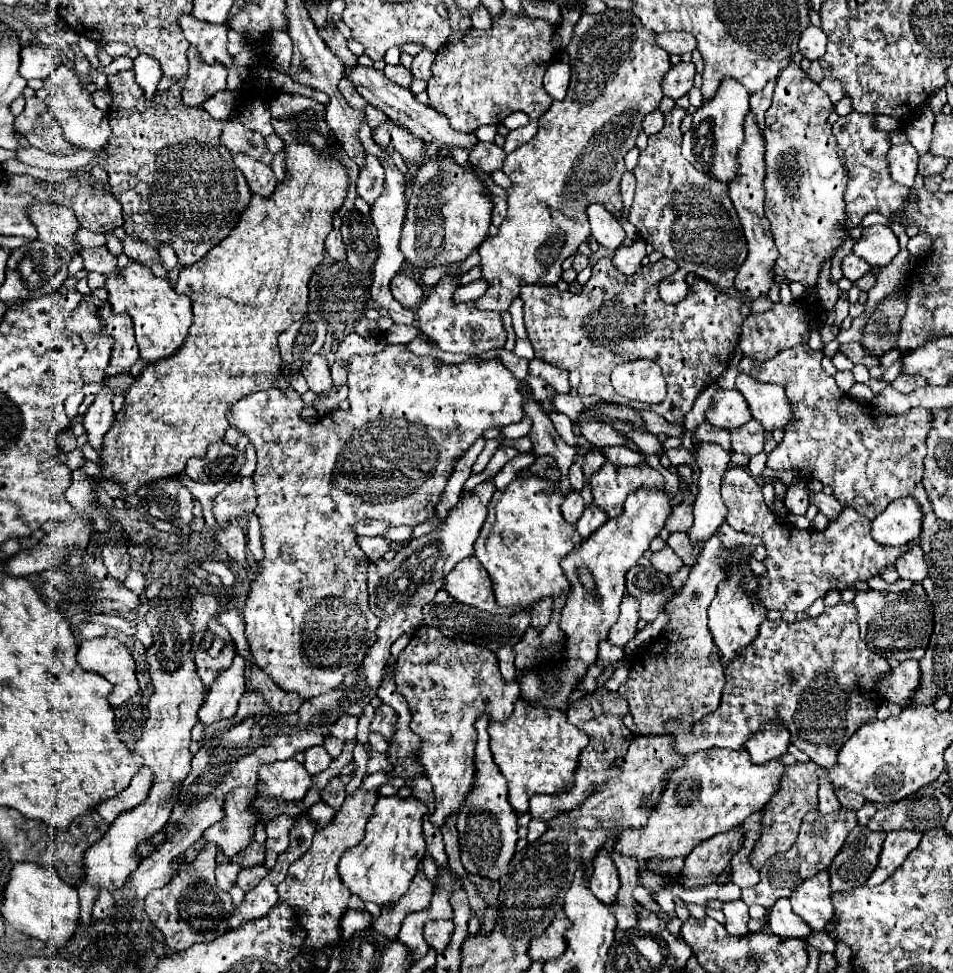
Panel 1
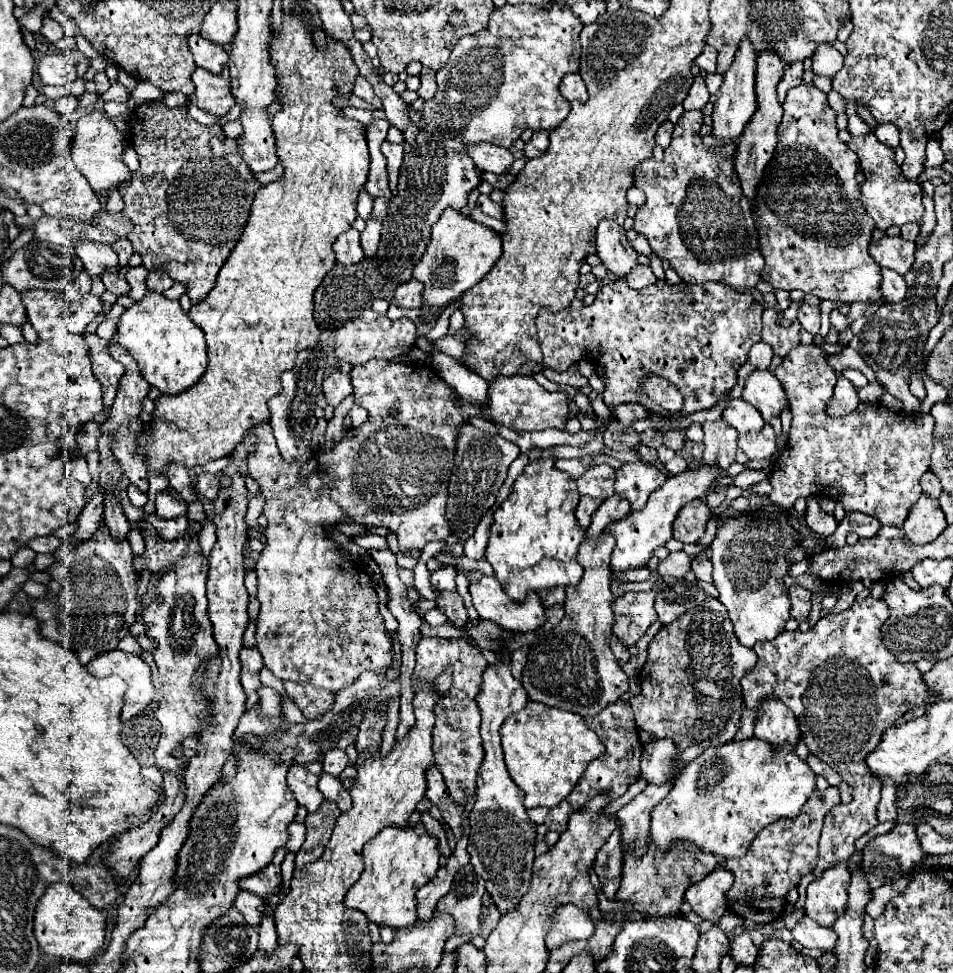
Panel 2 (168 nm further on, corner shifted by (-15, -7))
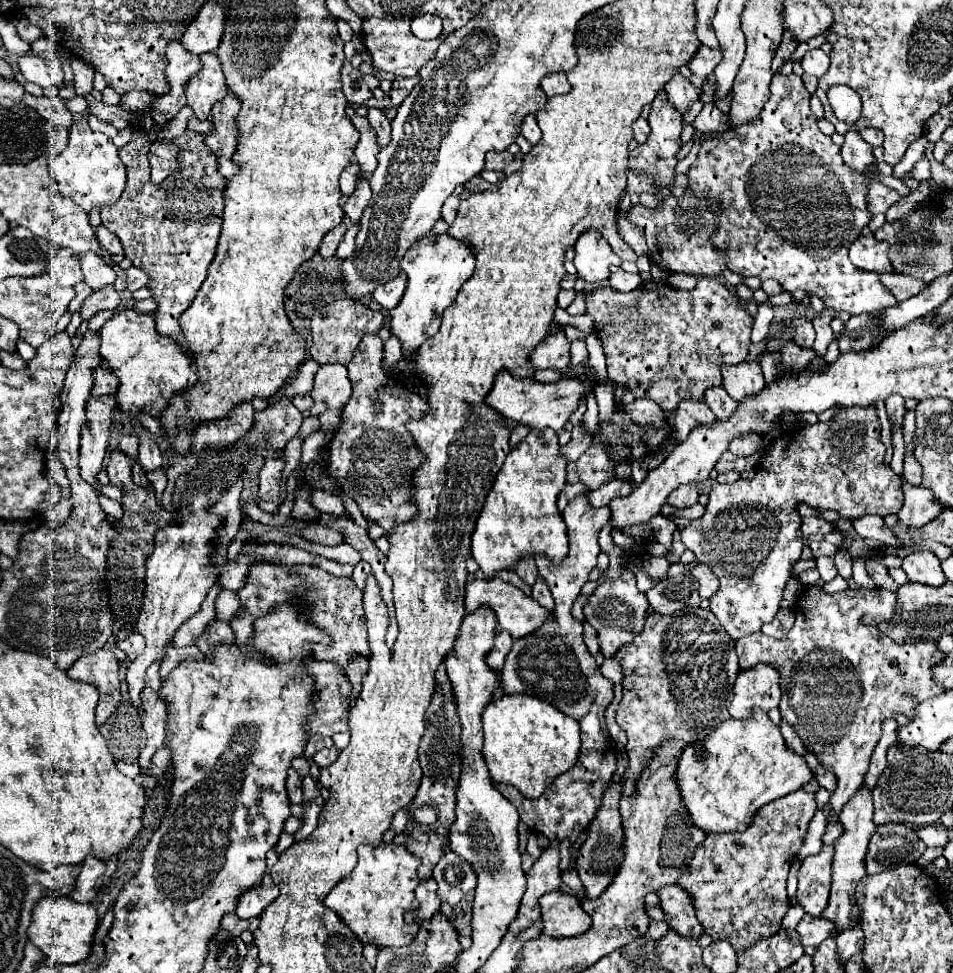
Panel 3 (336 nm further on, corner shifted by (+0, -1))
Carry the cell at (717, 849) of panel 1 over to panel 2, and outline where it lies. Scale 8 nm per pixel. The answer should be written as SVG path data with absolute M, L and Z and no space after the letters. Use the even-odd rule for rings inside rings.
M716 866L716 870L708 874L708 878L692 884L686 890L684 902L688 902L690 908L700 918L708 922L718 922L728 908L726 892L730 886L732 886L732 874L726 872L722 866Z

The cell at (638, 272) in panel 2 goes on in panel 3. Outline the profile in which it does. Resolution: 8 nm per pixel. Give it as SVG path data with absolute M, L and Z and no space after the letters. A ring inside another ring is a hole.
M611 266L609 284L619 292L631 292L641 284L641 276L639 274L629 274L619 266Z

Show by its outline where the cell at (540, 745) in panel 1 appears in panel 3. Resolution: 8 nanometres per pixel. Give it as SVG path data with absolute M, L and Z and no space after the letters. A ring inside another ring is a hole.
M505 694L493 700L483 712L483 732L483 758L491 778L499 784L513 784L529 800L539 798L557 776L575 764L581 746L577 720L527 694Z

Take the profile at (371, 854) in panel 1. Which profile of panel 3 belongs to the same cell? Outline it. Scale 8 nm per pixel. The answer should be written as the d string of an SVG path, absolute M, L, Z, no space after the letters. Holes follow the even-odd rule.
M403 844L359 846L357 866L325 896L325 906L337 912L361 942L371 942L375 946L405 946L419 930L417 924L407 926L403 920L405 910L417 908L415 888L419 884L419 866L421 862L417 862Z

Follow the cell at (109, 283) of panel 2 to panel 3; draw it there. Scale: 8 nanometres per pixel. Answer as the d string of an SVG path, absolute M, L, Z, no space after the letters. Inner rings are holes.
M107 286L105 290L93 292L85 300L85 306L81 306L81 316L83 316L83 320L89 320L95 312L107 310L107 308L117 308L117 306L119 306L119 294L113 286Z

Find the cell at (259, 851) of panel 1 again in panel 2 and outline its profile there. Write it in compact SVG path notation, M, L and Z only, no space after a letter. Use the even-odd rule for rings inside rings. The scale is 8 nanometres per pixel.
M270 864L264 868L264 872L258 872L256 876L240 880L240 888L260 896L262 900L268 900L270 896L276 896L282 892L282 876L280 876L280 866Z

